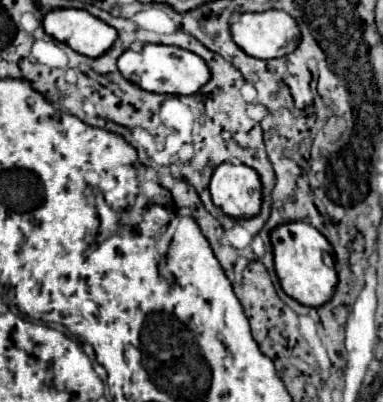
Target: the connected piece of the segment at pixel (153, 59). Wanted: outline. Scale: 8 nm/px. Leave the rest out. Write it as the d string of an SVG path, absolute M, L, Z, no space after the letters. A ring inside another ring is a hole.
M145 44L139 52L133 52L133 50L123 52L119 58L119 72L129 82L137 84L147 92L173 94L173 96L195 94L203 84L211 80L209 66L201 56L177 46L159 46L159 44Z

